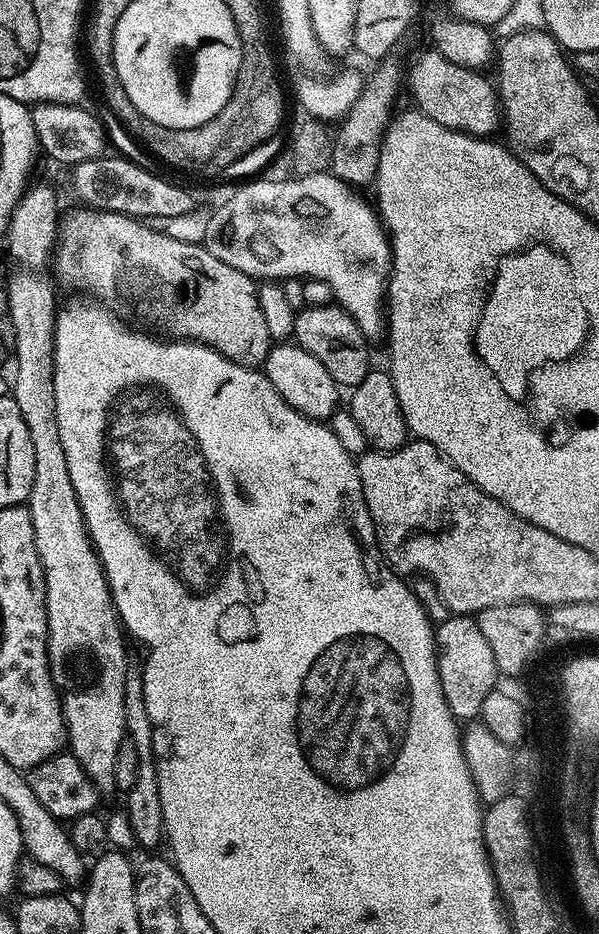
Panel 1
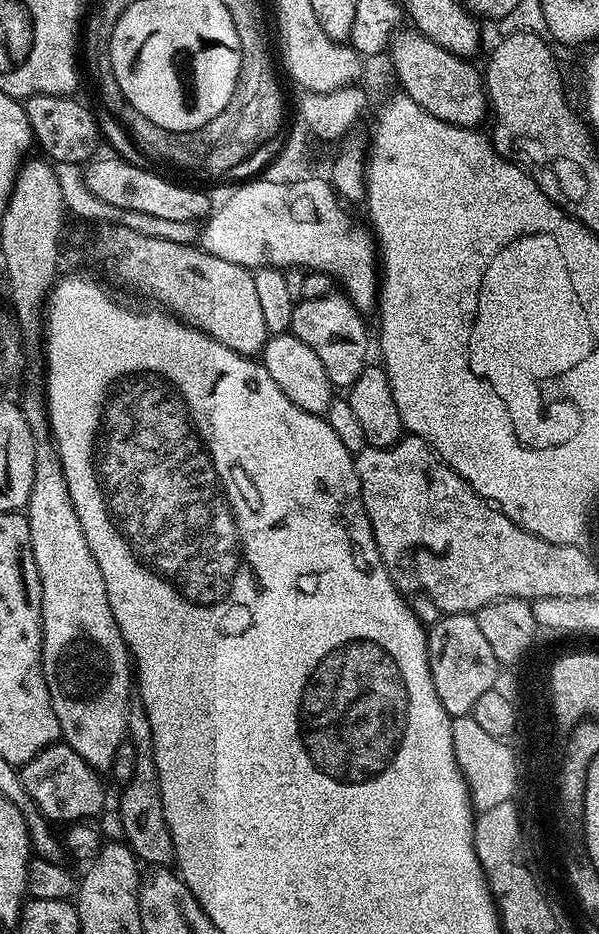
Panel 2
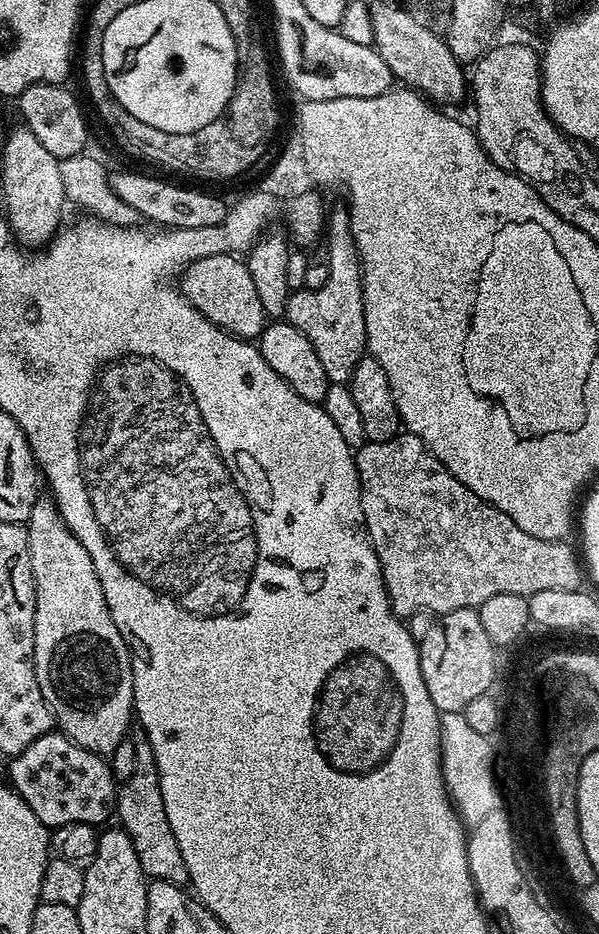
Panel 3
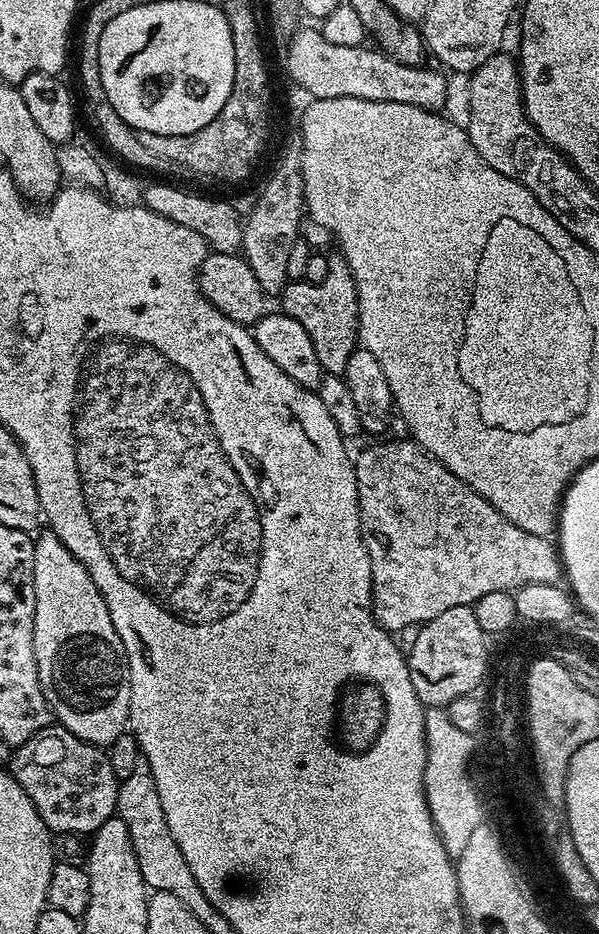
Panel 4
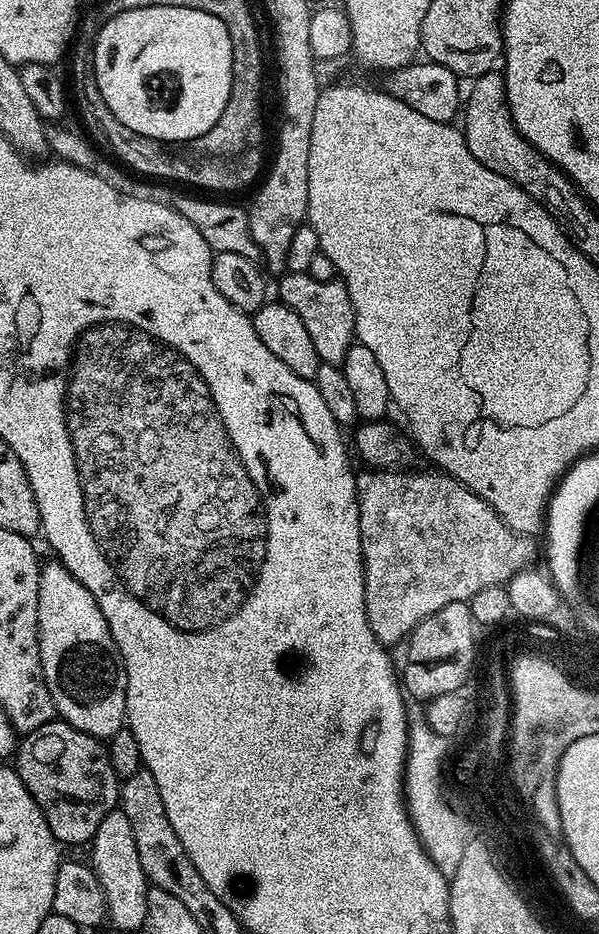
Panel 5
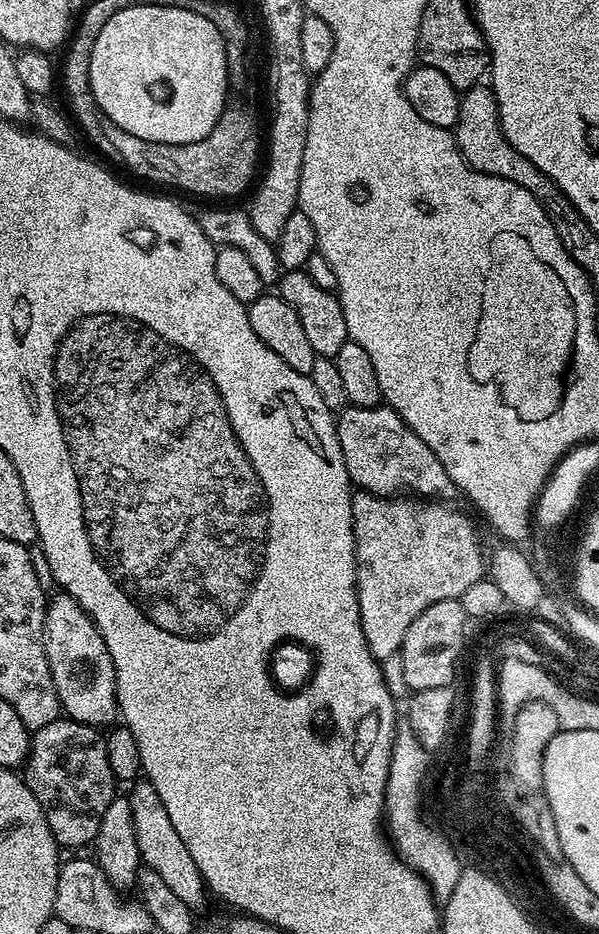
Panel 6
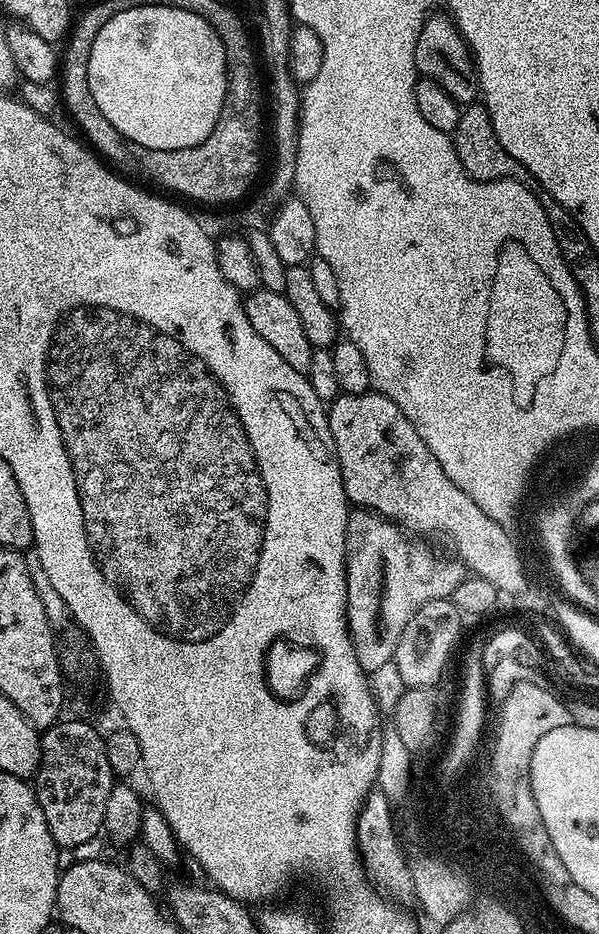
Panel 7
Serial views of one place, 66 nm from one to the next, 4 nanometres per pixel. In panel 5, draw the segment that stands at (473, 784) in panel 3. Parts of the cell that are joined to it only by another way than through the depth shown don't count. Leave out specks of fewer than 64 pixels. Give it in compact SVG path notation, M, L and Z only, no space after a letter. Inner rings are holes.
M415 701L406 706L408 752L404 765L405 803L408 805L409 816L420 843L440 872L450 878L457 872L458 865L462 862L466 844L462 840L462 824L442 804L438 796L438 764L444 752L444 744L440 744L440 738L434 738L432 734L428 734L426 726L418 718L418 710L423 703L423 701Z

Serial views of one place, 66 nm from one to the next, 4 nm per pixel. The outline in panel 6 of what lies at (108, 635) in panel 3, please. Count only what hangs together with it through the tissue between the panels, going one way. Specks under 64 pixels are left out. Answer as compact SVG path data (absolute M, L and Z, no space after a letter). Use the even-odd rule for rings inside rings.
M56 594L49 599L48 610L44 614L44 649L46 662L50 662L50 674L54 678L54 690L60 699L60 707L67 719L88 724L94 729L103 729L103 724L111 725L117 719L116 707L116 671L110 658L110 650L106 650L106 642L98 630L98 626L78 606L73 596Z

